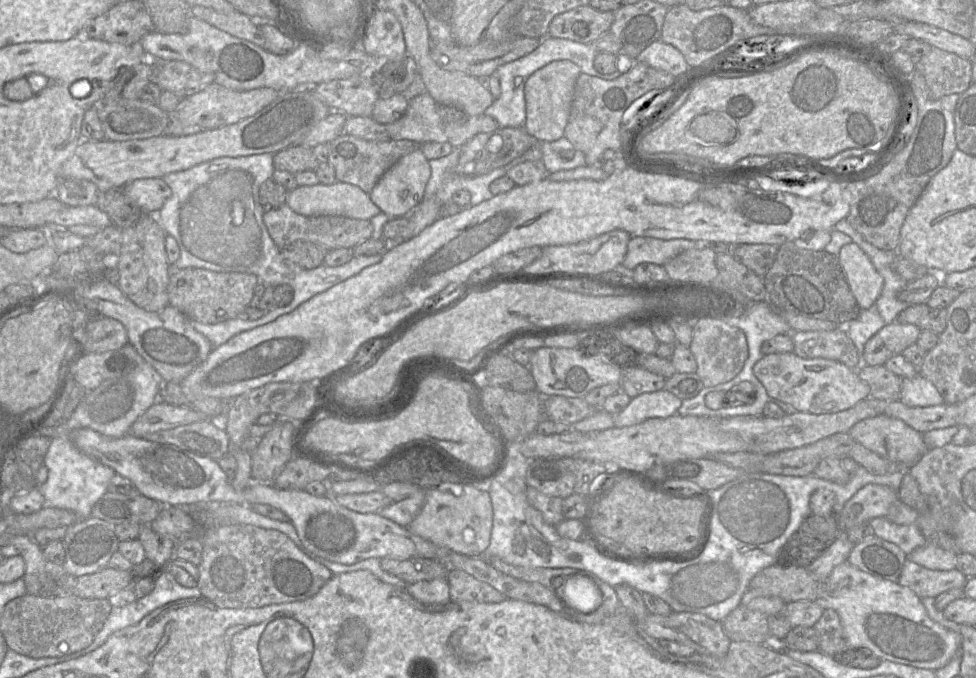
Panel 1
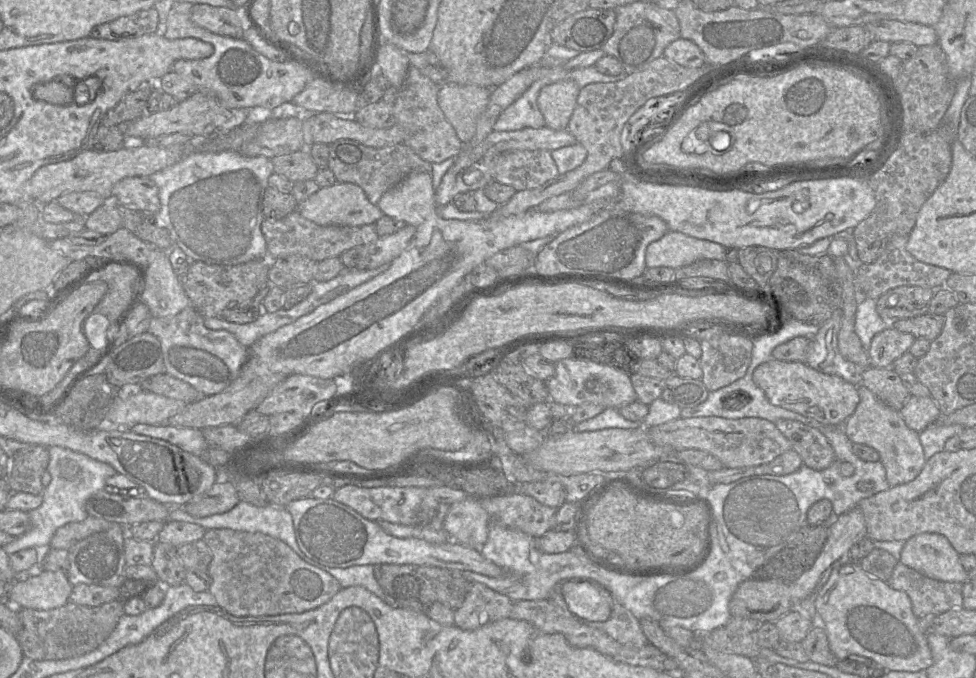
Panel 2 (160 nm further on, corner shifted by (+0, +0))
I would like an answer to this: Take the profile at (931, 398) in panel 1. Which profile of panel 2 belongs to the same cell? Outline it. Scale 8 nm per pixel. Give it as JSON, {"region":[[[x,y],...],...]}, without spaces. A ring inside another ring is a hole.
{"region":[[[911,395],[899,411],[906,425],[920,433],[934,424],[941,415],[940,409],[931,396]]]}

